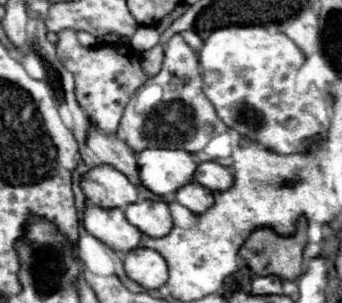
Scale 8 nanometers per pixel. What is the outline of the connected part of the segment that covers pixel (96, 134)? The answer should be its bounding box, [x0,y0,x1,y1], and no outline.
[86,122,168,202]

